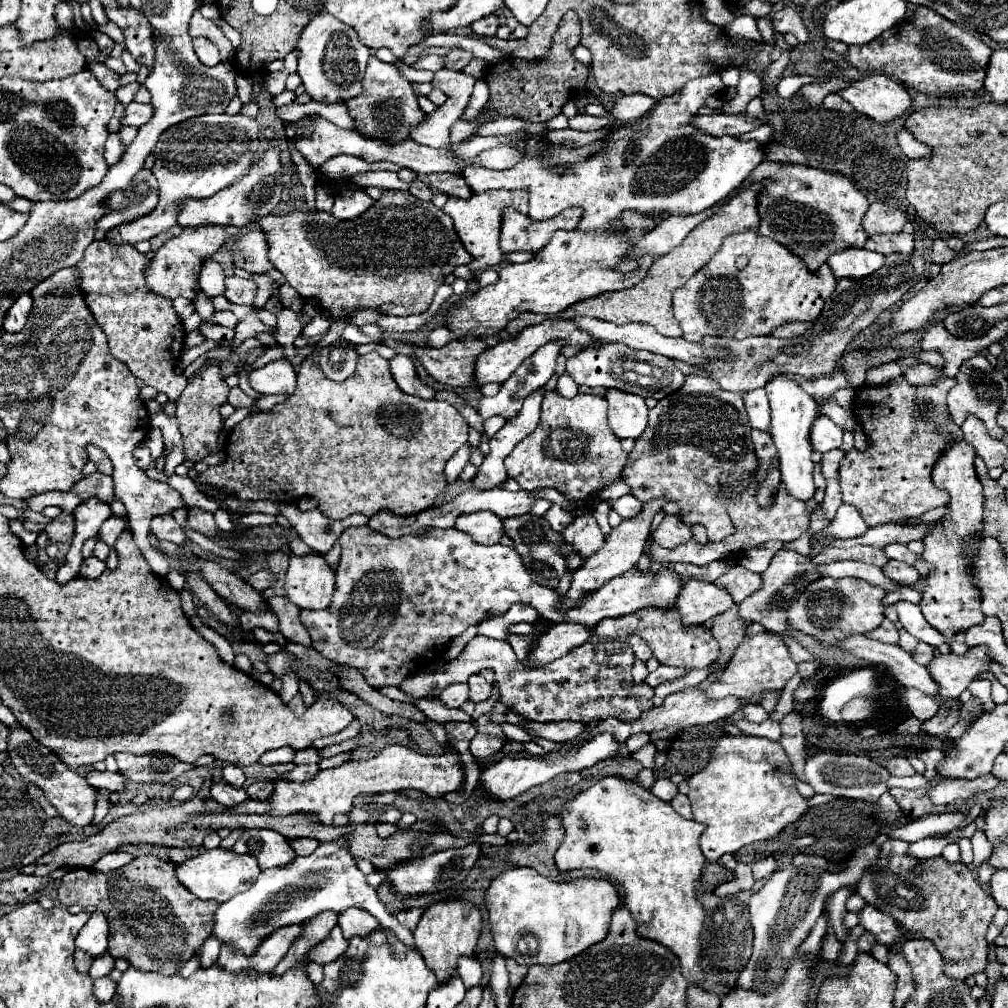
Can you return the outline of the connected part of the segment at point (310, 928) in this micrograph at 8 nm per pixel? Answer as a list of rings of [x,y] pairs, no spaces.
[[[325,911],[325,913],[319,913],[317,917],[311,917],[311,919],[303,921],[301,923],[301,935],[291,943],[287,955],[279,961],[279,965],[275,967],[273,973],[285,973],[287,969],[291,969],[299,961],[303,961],[305,953],[313,945],[321,943],[331,933],[331,929],[337,925],[337,919],[339,919],[339,913]]]

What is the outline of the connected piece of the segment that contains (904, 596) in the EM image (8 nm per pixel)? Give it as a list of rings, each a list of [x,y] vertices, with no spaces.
[[[901,587],[897,589],[897,591],[887,593],[883,599],[883,605],[886,607],[901,600],[909,601],[913,604],[919,604],[921,599],[922,594],[918,590],[911,587]]]

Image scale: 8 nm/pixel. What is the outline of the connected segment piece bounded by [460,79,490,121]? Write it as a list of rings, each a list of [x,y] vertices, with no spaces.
[[[484,79],[477,80],[471,95],[471,99],[460,119],[471,121],[484,109],[490,98],[489,88]]]

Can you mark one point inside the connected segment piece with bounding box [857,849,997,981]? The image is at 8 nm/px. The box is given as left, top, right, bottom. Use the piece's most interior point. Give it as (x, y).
(945, 903)

